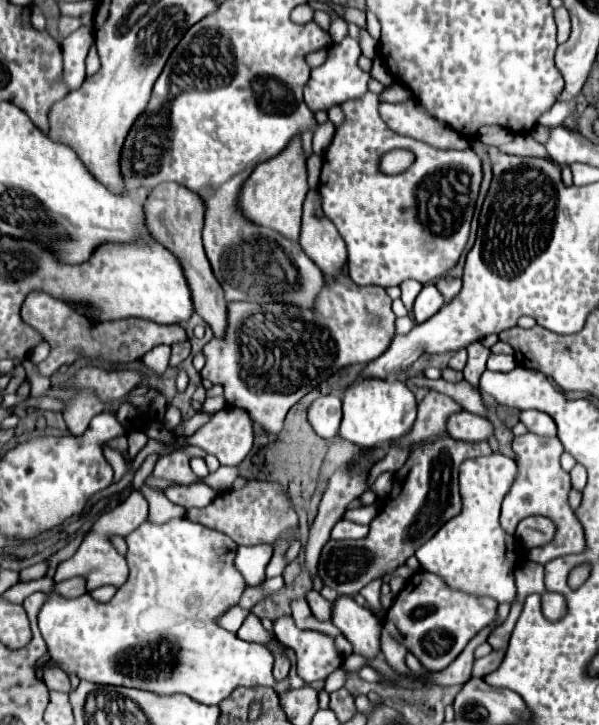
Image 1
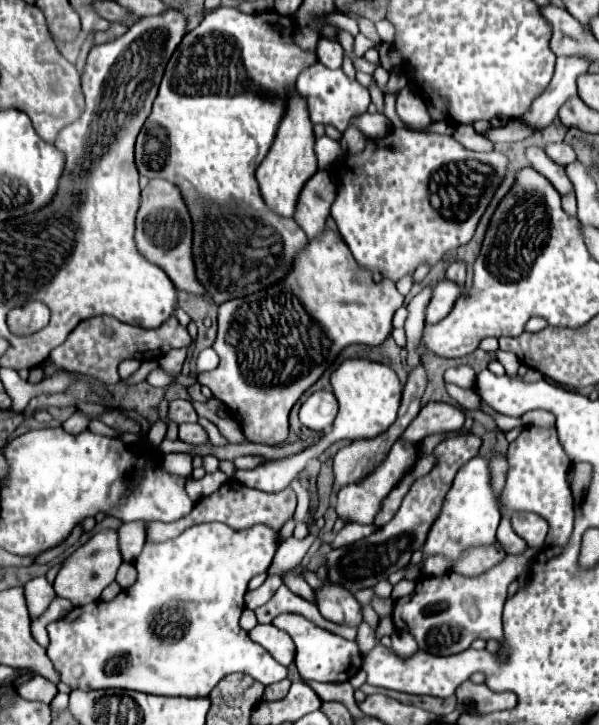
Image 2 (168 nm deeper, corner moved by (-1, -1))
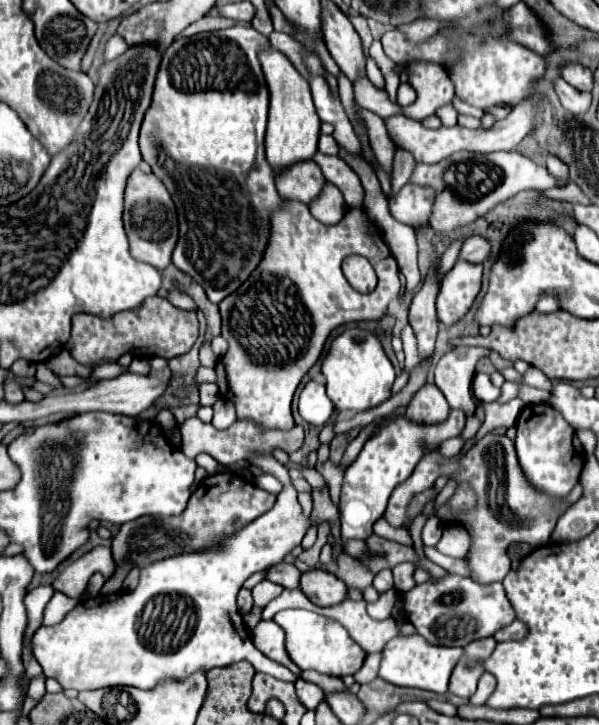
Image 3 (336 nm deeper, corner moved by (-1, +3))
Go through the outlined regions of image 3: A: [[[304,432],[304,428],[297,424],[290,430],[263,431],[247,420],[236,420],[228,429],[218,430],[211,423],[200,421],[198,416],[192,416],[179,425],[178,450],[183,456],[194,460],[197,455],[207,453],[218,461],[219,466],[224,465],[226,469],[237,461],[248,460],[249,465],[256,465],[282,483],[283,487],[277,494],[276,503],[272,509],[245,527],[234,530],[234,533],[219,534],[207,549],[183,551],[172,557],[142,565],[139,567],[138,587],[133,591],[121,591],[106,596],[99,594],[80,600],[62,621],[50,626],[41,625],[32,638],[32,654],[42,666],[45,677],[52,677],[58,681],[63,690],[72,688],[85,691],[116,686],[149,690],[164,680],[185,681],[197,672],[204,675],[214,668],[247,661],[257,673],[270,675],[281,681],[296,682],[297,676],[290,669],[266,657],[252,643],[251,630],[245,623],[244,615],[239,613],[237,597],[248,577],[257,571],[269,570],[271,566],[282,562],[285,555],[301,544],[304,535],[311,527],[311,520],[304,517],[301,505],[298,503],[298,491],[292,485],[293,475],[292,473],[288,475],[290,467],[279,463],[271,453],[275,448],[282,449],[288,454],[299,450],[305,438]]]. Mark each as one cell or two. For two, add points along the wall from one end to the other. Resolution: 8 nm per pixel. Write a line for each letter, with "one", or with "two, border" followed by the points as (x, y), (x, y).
A: two, border (271, 453), (253, 450), (247, 456), (247, 459)

